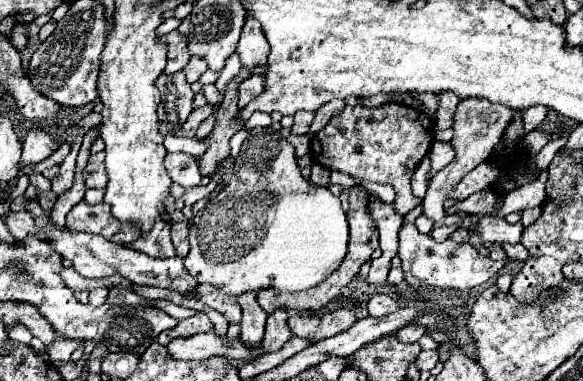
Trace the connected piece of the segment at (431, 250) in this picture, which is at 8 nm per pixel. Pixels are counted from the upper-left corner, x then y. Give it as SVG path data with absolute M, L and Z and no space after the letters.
M403 223L401 231L399 231L399 257L403 261L401 269L405 275L405 281L411 287L443 287L443 289L473 289L477 285L487 283L495 273L501 271L501 267L505 265L503 261L491 261L489 257L483 257L471 243L455 243L451 239L437 243L431 235L423 235L417 231L417 227L413 223Z

